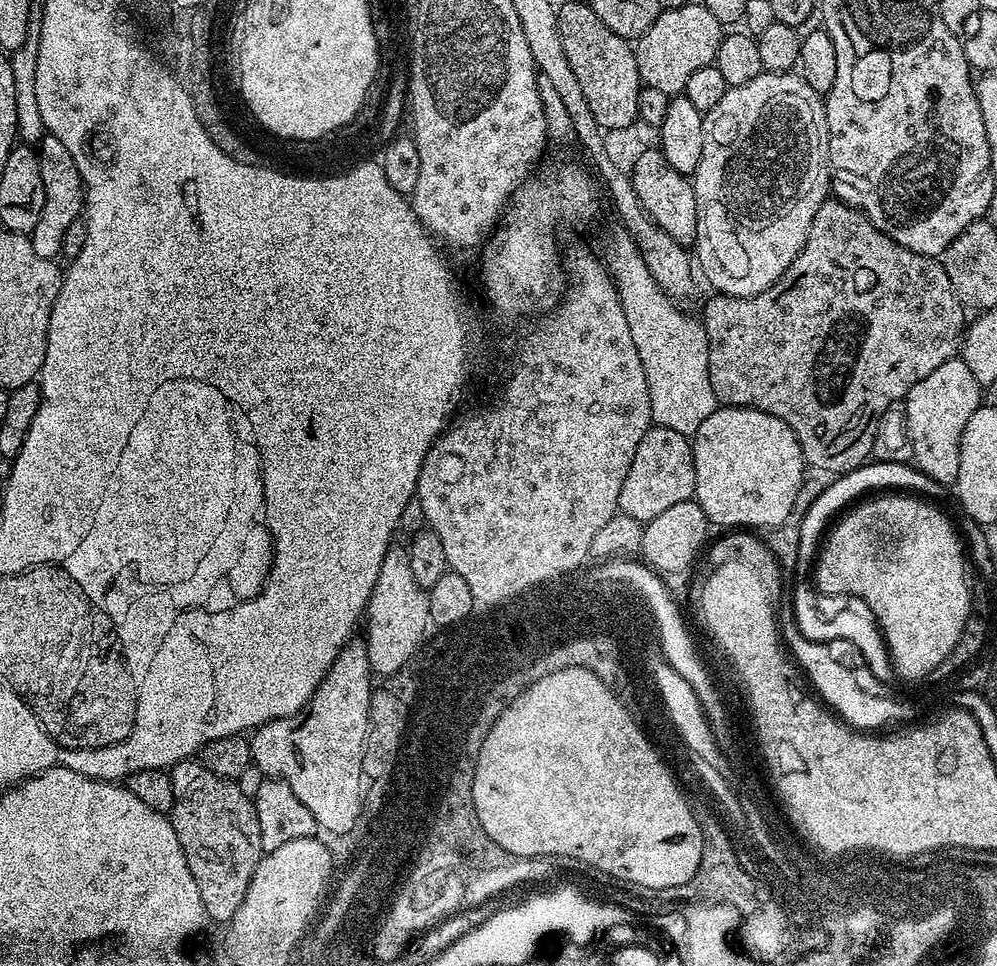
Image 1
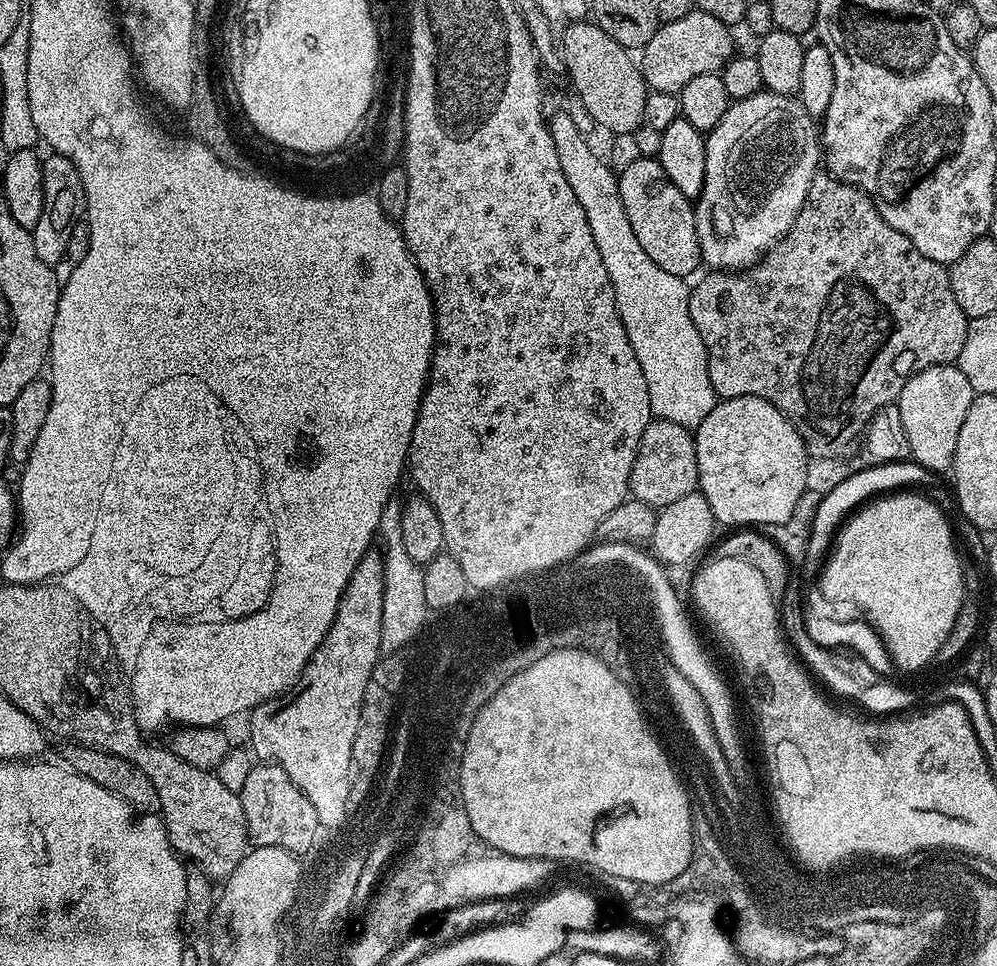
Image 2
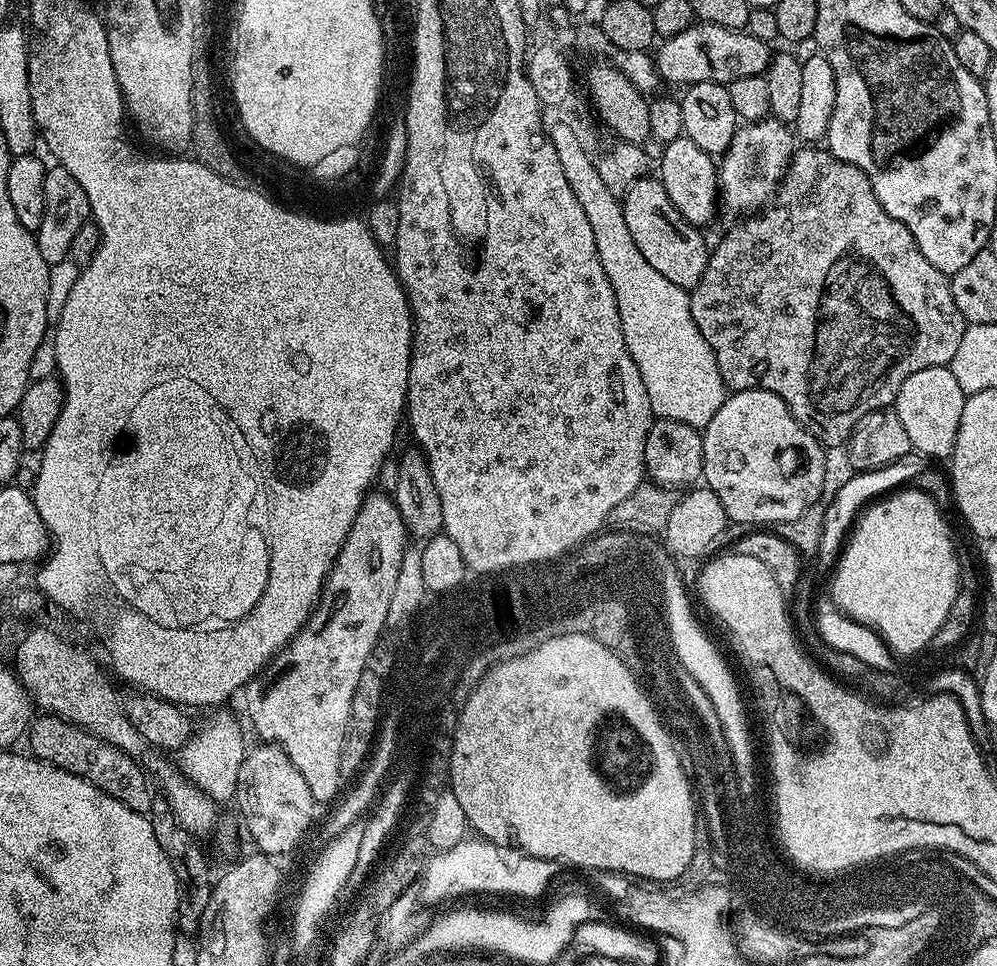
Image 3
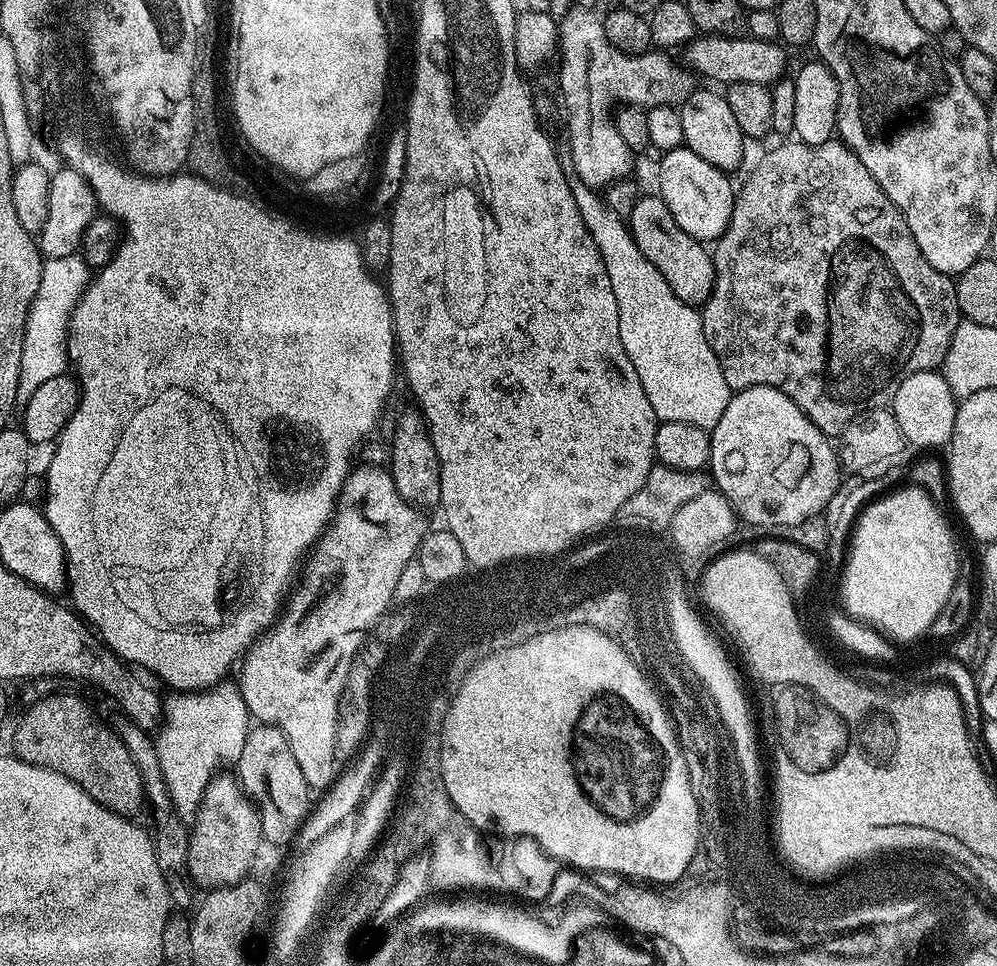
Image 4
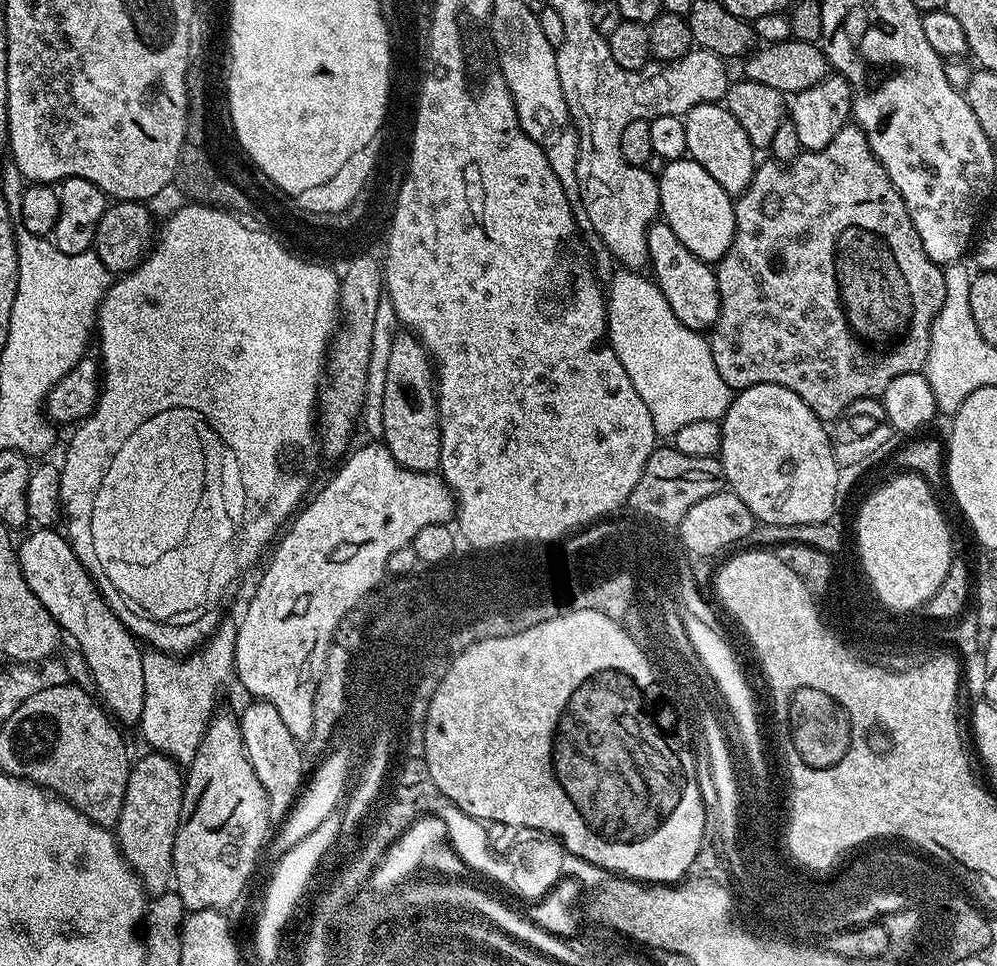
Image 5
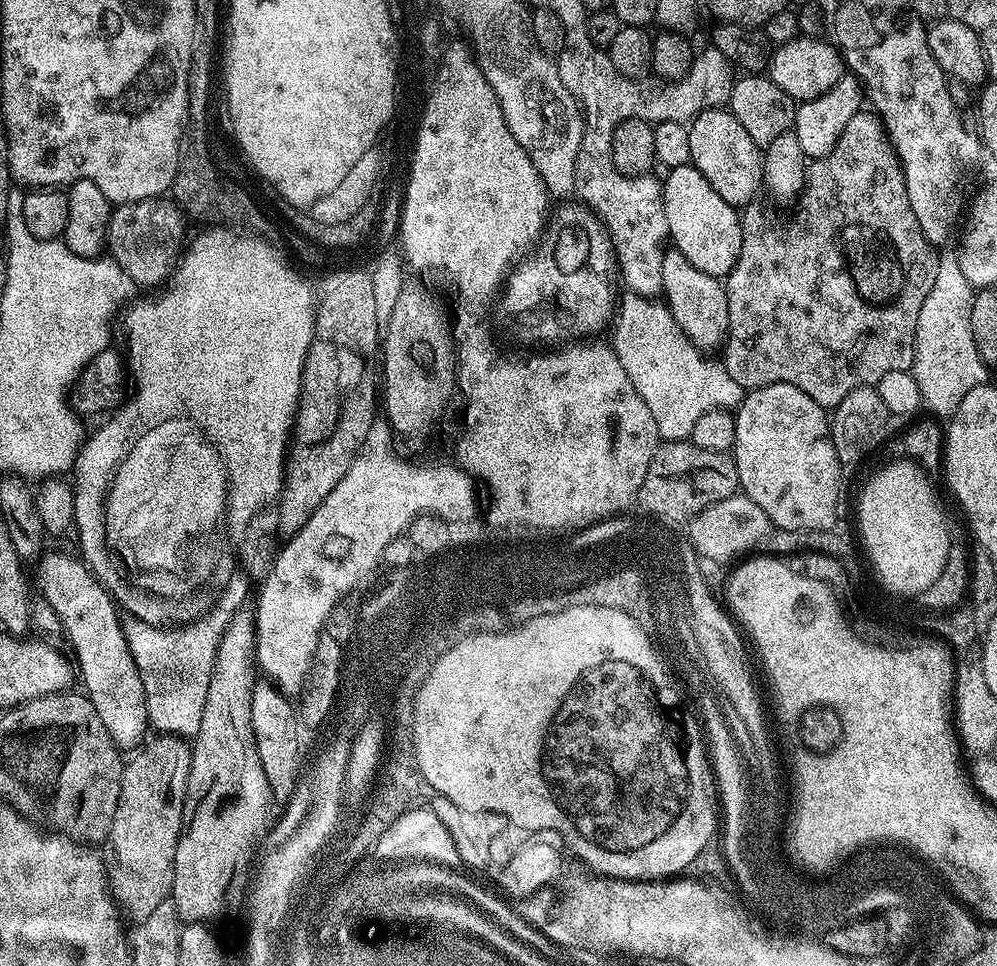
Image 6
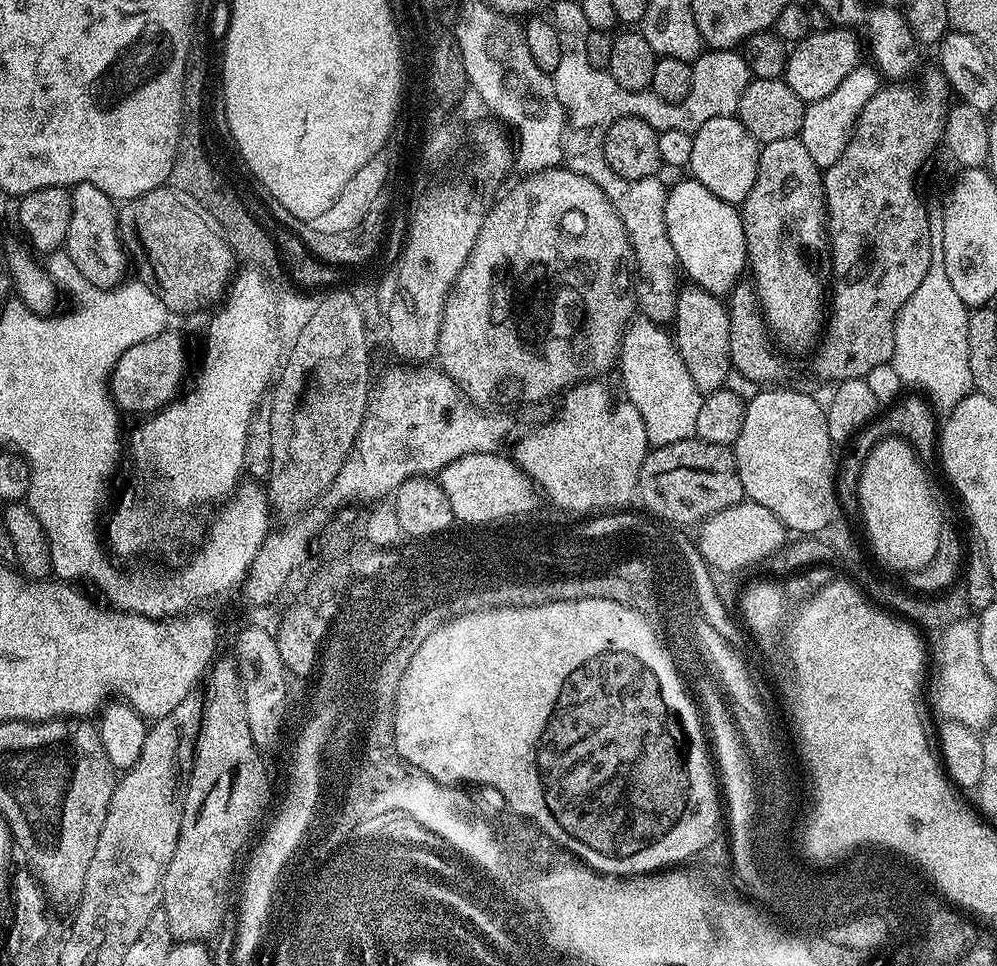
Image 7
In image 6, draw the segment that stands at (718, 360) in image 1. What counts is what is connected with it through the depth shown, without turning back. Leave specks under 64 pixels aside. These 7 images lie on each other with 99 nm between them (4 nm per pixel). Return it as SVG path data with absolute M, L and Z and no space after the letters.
M862 110L850 118L846 130L838 138L834 150L822 158L811 161L807 165L804 177L804 191L798 197L800 210L792 225L788 228L788 236L768 236L768 220L758 213L748 210L743 213L742 250L738 254L738 262L729 270L723 281L726 290L726 306L730 306L730 322L728 323L728 339L722 345L722 363L724 369L746 390L765 388L771 384L789 384L798 386L802 394L810 394L814 402L818 402L826 410L835 408L850 390L874 386L882 378L882 374L890 374L890 370L909 371L916 349L916 323L918 310L922 310L922 302L926 302L926 294L930 294L930 286L934 286L934 278L938 274L937 245L931 244L918 226L918 218L914 218L914 210L910 210L910 198L904 181L904 169L900 167L900 158L896 147L889 139L884 122L872 110Z

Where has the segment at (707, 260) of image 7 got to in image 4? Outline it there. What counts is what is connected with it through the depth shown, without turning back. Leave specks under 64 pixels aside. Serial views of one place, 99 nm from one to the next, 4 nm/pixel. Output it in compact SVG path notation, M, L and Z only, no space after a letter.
M687 146L663 153L659 159L660 188L658 188L658 195L666 202L670 214L674 214L674 222L678 222L678 226L682 226L682 230L686 230L686 234L690 234L690 238L701 242L719 240L720 235L728 229L732 207L736 201L734 184L732 188L731 182L728 181L731 180L729 173L710 166L710 162L706 162L706 158L698 158L698 154L694 154L694 150L690 150Z

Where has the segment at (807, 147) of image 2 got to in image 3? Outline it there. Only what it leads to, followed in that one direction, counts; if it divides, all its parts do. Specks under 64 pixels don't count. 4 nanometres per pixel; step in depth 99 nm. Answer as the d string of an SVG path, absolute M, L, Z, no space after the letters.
M765 118L737 127L730 146L718 164L718 196L723 211L725 208L740 218L763 209L775 197L797 148L798 140L793 129L781 120Z

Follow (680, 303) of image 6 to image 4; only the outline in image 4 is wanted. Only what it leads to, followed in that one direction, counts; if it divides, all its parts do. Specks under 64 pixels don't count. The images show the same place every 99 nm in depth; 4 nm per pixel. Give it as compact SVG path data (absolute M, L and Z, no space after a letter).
M658 194L642 197L633 208L631 205L626 223L638 250L642 250L646 259L658 266L658 274L666 278L666 286L670 286L682 302L693 306L704 305L710 298L716 277L712 252L704 249L707 247L701 241L690 238L690 234L674 222L674 214L670 214L663 198Z

